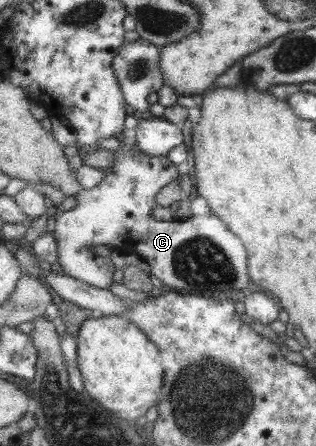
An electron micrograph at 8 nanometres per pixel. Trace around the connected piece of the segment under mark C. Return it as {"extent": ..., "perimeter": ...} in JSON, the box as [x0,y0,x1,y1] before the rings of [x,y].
{"extent":[52,129,247,297],"perimeter":[[[124,129],[121,131],[121,133],[119,133],[119,135],[117,135],[116,139],[119,143],[119,149],[113,152],[113,163],[111,163],[109,167],[105,167],[105,169],[102,170],[103,178],[101,178],[101,181],[91,189],[79,190],[78,193],[74,195],[76,205],[73,207],[73,209],[55,215],[55,225],[52,233],[53,240],[55,240],[57,254],[56,262],[62,267],[62,273],[69,277],[69,265],[71,265],[71,259],[75,259],[75,255],[77,255],[77,253],[85,253],[85,247],[87,247],[87,245],[99,247],[111,246],[112,250],[124,252],[125,254],[134,253],[137,255],[140,259],[142,259],[142,261],[145,261],[145,263],[149,265],[151,271],[150,275],[157,277],[157,279],[159,279],[163,285],[172,287],[179,293],[212,297],[220,295],[221,292],[223,292],[223,289],[243,289],[243,287],[247,285],[247,267],[245,267],[245,249],[243,249],[243,245],[241,245],[241,241],[239,241],[238,237],[235,236],[233,232],[230,232],[229,229],[226,228],[226,223],[219,221],[219,218],[216,215],[213,215],[213,221],[205,221],[205,223],[201,225],[201,231],[193,227],[193,221],[181,221],[179,219],[162,221],[150,216],[149,214],[151,209],[156,207],[155,199],[157,198],[158,191],[162,190],[169,182],[175,182],[177,180],[179,168],[171,163],[171,161],[168,161],[168,157],[166,155],[143,155],[143,153],[139,151],[132,131]]]}

